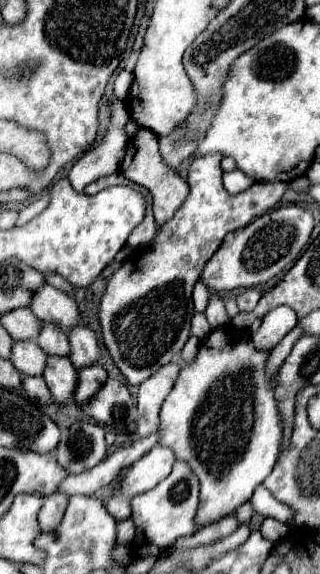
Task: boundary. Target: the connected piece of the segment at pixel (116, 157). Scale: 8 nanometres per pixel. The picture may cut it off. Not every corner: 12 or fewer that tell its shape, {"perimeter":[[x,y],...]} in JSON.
{"perimeter":[[113,98],[101,142],[69,170],[75,192],[119,172],[129,136],[125,102]]}

